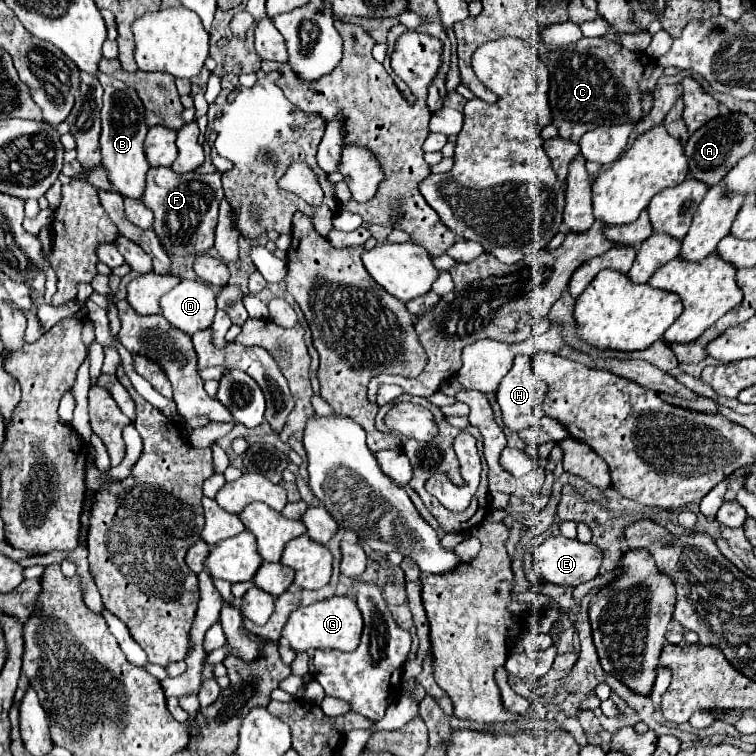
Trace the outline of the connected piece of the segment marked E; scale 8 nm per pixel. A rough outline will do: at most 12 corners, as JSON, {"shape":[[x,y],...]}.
{"shape":[[551,535],[533,551],[533,571],[563,587],[597,577],[593,543]]}

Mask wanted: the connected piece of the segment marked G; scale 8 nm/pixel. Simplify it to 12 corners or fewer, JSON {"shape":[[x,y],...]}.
{"shape":[[349,597],[297,607],[285,623],[293,651],[353,651],[363,629]]}

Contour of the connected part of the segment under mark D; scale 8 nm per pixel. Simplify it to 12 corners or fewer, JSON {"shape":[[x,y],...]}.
{"shape":[[181,281],[159,299],[161,315],[187,335],[209,329],[215,293]]}

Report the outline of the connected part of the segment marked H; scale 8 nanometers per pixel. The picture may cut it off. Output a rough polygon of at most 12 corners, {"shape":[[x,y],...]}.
{"shape":[[517,355],[497,387],[503,423],[521,431],[543,417],[547,385]]}

